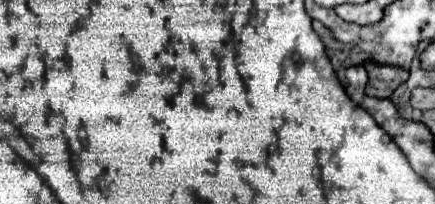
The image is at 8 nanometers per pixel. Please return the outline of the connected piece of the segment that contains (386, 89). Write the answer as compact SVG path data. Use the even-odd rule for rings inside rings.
M366 61L366 71L368 71L368 85L366 85L366 93L370 97L378 97L378 99L386 99L394 93L394 89L398 85L404 83L404 79L408 79L408 69L402 67L390 67L390 65L378 65L374 61Z

